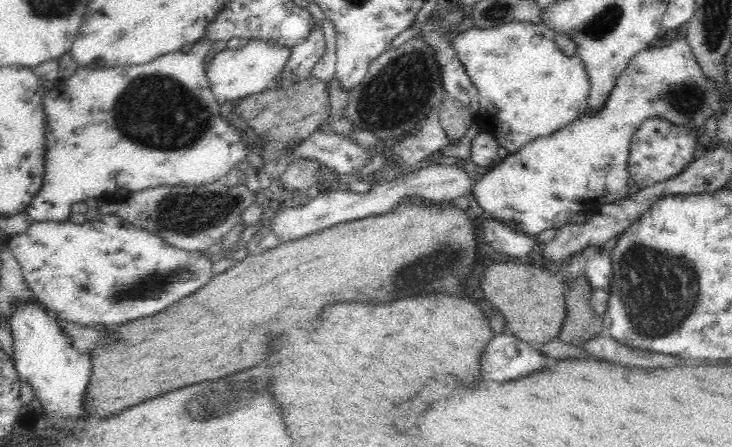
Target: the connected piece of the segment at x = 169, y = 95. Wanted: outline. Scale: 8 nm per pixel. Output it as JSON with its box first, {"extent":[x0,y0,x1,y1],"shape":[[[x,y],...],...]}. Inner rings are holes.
{"extent":[27,36,260,222],"shape":[[[207,36],[200,38],[193,43],[193,48],[187,54],[181,51],[174,51],[170,54],[156,58],[153,62],[140,66],[124,66],[124,68],[110,68],[106,70],[90,70],[88,68],[78,68],[76,73],[70,78],[65,78],[64,82],[60,81],[60,86],[54,90],[46,92],[44,95],[44,110],[46,110],[46,146],[48,146],[48,158],[46,158],[46,168],[43,178],[42,188],[34,196],[32,203],[28,206],[27,213],[33,222],[66,222],[69,220],[71,210],[76,204],[85,204],[89,198],[104,198],[104,196],[114,196],[119,190],[126,190],[129,194],[144,190],[145,188],[156,188],[156,186],[202,186],[210,184],[218,179],[223,180],[238,163],[246,158],[248,154],[248,140],[252,140],[254,150],[260,149],[260,139],[248,134],[242,134],[225,118],[225,109],[218,106],[214,101],[214,93],[210,91],[210,83],[206,79],[205,58],[211,49],[212,41]]]}

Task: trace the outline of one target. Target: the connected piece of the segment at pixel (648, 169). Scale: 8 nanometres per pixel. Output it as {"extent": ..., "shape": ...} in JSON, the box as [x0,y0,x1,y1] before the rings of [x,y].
{"extent":[629,119,696,189],"shape":[[[650,119],[638,127],[630,141],[629,178],[643,189],[677,177],[692,162],[696,133],[686,127],[676,127],[666,119]]]}

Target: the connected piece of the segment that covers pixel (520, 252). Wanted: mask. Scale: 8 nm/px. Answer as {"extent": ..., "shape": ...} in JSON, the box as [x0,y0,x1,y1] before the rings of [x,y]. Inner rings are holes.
{"extent":[481,216,532,260],"shape":[[[484,216],[481,220],[483,240],[486,240],[496,252],[502,252],[502,258],[512,258],[513,260],[522,260],[532,252],[532,238],[524,234],[516,234],[514,230],[506,228],[505,224],[491,217]],[[504,226],[504,228],[500,228]]]}

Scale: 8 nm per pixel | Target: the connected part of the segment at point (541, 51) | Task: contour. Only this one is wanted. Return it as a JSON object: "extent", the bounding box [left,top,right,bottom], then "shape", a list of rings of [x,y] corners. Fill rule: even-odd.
{"extent":[450,21,589,153],"shape":[[[512,21],[501,23],[498,28],[470,28],[450,40],[456,59],[464,66],[478,91],[479,110],[476,121],[483,132],[488,132],[511,153],[518,152],[525,144],[537,138],[550,136],[589,108],[589,82],[584,65],[577,57],[564,56],[554,38],[554,31],[540,22]]]}

